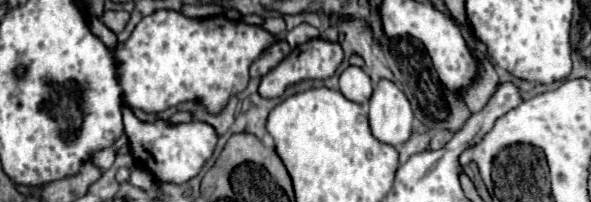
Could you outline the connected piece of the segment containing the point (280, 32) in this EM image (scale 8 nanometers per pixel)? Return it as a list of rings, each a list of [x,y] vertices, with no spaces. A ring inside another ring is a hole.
[[[268,16],[268,18],[264,20],[262,28],[264,28],[266,32],[270,32],[272,36],[278,36],[278,38],[286,36],[286,26],[284,26],[284,20],[282,20],[280,16]]]

